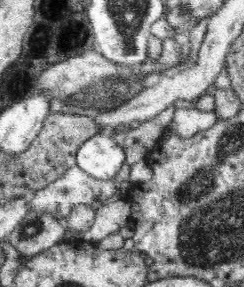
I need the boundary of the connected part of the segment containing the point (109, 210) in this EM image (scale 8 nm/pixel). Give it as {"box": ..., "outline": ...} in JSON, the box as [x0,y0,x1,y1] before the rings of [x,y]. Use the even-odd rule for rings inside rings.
{"box":[71,200,132,243],"outline":[[[119,200],[116,203],[103,205],[96,210],[96,216],[88,230],[77,232],[71,230],[78,239],[97,243],[110,233],[117,233],[121,227],[131,225],[132,203],[128,200]]]}

